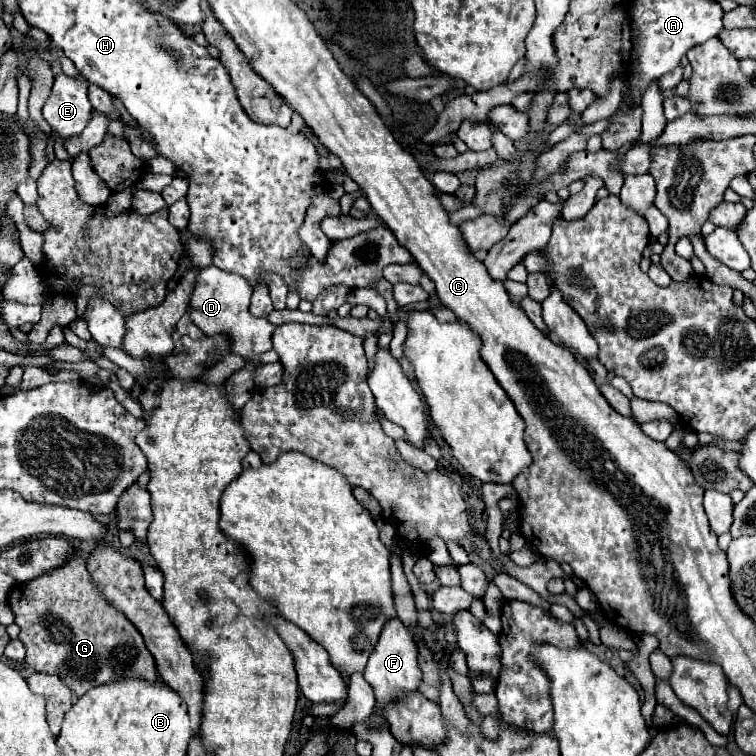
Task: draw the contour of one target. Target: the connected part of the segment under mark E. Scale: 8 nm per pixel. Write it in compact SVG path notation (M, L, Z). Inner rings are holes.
M56 74L50 98L42 108L44 120L62 136L70 138L80 134L92 118L92 104L88 100L88 86L90 82L78 76Z

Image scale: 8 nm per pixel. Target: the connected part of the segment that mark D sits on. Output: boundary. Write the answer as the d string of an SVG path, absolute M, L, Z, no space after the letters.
M208 266L198 272L198 278L194 282L194 290L188 302L190 322L196 324L206 336L226 334L232 342L232 352L242 358L264 354L272 350L272 332L276 326L270 324L266 318L254 318L250 314L252 291L248 282L238 274L230 274L216 266Z

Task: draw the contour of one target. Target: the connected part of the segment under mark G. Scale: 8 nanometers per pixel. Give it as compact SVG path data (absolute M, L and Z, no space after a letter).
M74 554L64 566L32 580L26 584L16 584L8 604L10 610L16 616L16 624L20 626L20 642L26 648L26 664L34 668L36 672L50 672L66 682L66 686L76 694L82 696L86 690L106 684L106 682L116 682L122 678L142 678L146 682L156 682L158 672L152 654L144 646L142 634L136 630L128 618L116 610L102 592L94 586L88 570L86 570L86 554Z

